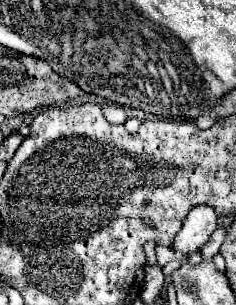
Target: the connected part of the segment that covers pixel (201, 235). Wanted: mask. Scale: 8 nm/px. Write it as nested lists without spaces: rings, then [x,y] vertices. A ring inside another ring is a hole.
[[[197,205],[189,211],[187,219],[183,221],[181,231],[177,233],[177,239],[173,239],[171,249],[189,255],[199,251],[205,241],[209,241],[211,233],[217,229],[217,215],[213,207],[209,205]]]

